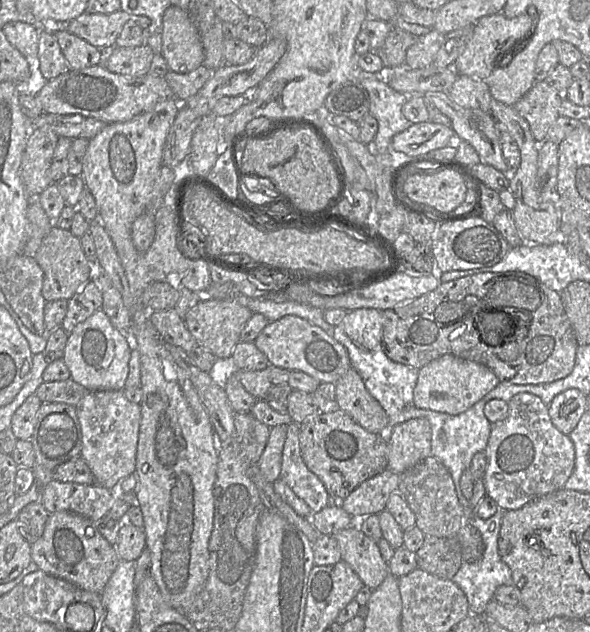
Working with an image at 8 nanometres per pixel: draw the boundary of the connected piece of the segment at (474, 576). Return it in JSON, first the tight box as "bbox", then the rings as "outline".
{"bbox":[452,510,512,616],"outline":[[[498,510],[495,515],[488,519],[482,519],[477,515],[472,516],[471,524],[479,531],[485,544],[485,552],[482,559],[475,563],[463,562],[457,574],[452,581],[456,583],[465,593],[470,614],[485,616],[487,604],[494,599],[494,593],[499,586],[511,585],[512,575],[510,568],[504,563],[499,555],[498,538],[501,530],[501,524],[504,511]]]}

